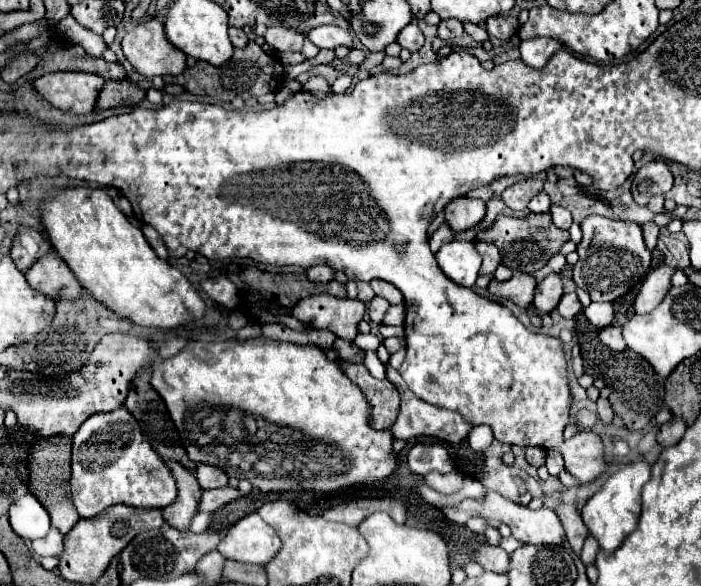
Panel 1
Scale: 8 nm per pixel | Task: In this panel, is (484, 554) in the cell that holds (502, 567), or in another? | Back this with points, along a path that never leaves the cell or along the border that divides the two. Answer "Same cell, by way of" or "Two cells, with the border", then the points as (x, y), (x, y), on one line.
Same cell, by way of (494, 557)

